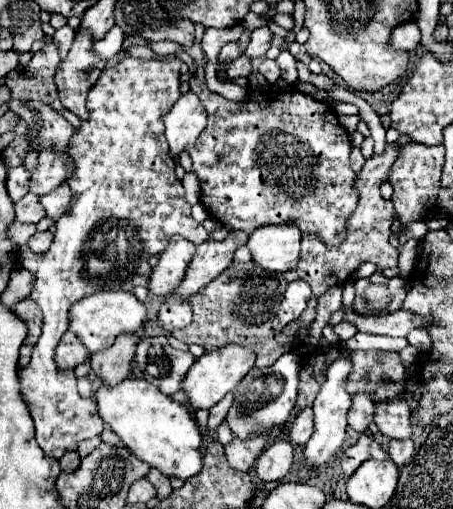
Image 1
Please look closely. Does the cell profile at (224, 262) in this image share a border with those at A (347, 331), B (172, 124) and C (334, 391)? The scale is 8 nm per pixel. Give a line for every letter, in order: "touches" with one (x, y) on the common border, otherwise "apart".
A: apart
B: apart
C: apart

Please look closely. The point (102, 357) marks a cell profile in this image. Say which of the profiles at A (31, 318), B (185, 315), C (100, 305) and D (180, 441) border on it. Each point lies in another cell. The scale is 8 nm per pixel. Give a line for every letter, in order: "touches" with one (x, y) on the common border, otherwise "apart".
A: apart
B: apart
C: touches (114, 340)
D: touches (114, 385)

